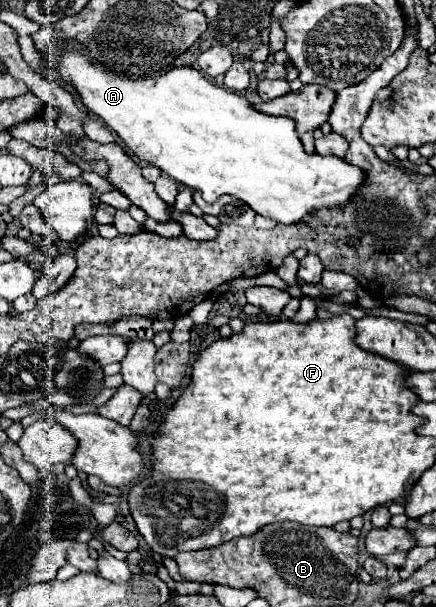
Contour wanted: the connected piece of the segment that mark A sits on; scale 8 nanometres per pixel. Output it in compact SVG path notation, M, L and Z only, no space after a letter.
M63 51L55 61L47 63L47 68L79 93L83 105L103 119L137 159L159 167L177 183L201 191L203 199L209 203L221 195L235 195L255 213L273 219L277 225L289 227L299 225L305 213L311 213L313 209L347 203L363 181L361 169L339 157L321 157L317 153L307 155L295 131L295 123L289 117L271 117L255 111L243 95L225 87L215 87L193 67L173 67L159 77L128 77L95 62L77 51Z

